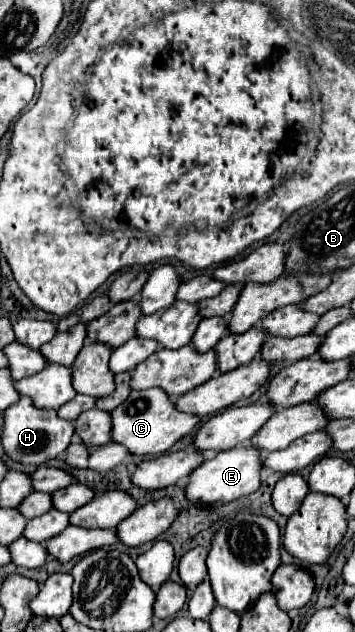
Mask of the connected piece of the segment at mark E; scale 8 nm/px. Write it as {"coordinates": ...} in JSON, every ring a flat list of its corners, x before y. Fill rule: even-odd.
{"coordinates":[[251,444,229,448,229,452,217,452,213,458,205,460,197,470,193,470,185,492,187,498,193,502,205,502,205,504,231,502,261,488,261,470,263,470,261,450,257,450]]}

